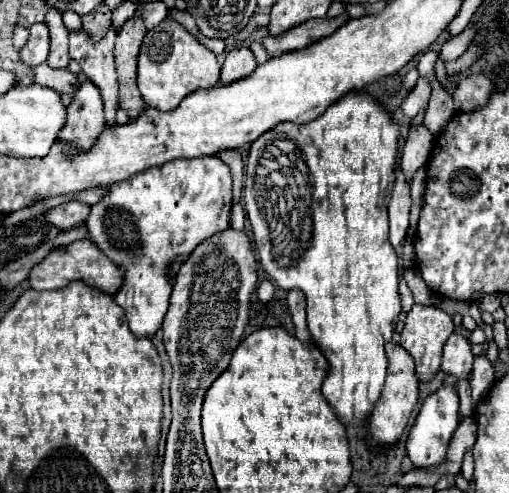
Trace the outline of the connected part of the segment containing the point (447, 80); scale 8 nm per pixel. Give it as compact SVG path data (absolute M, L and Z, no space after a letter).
M436 61L436 75L438 75L438 81L442 83L442 87L444 87L448 93L456 89L456 81L458 81L460 77L464 77L464 75L470 75L470 73L472 73L472 69L468 69L468 71L464 71L464 73L460 73L460 75L454 75L454 77L446 77L444 63L442 63L442 61Z

